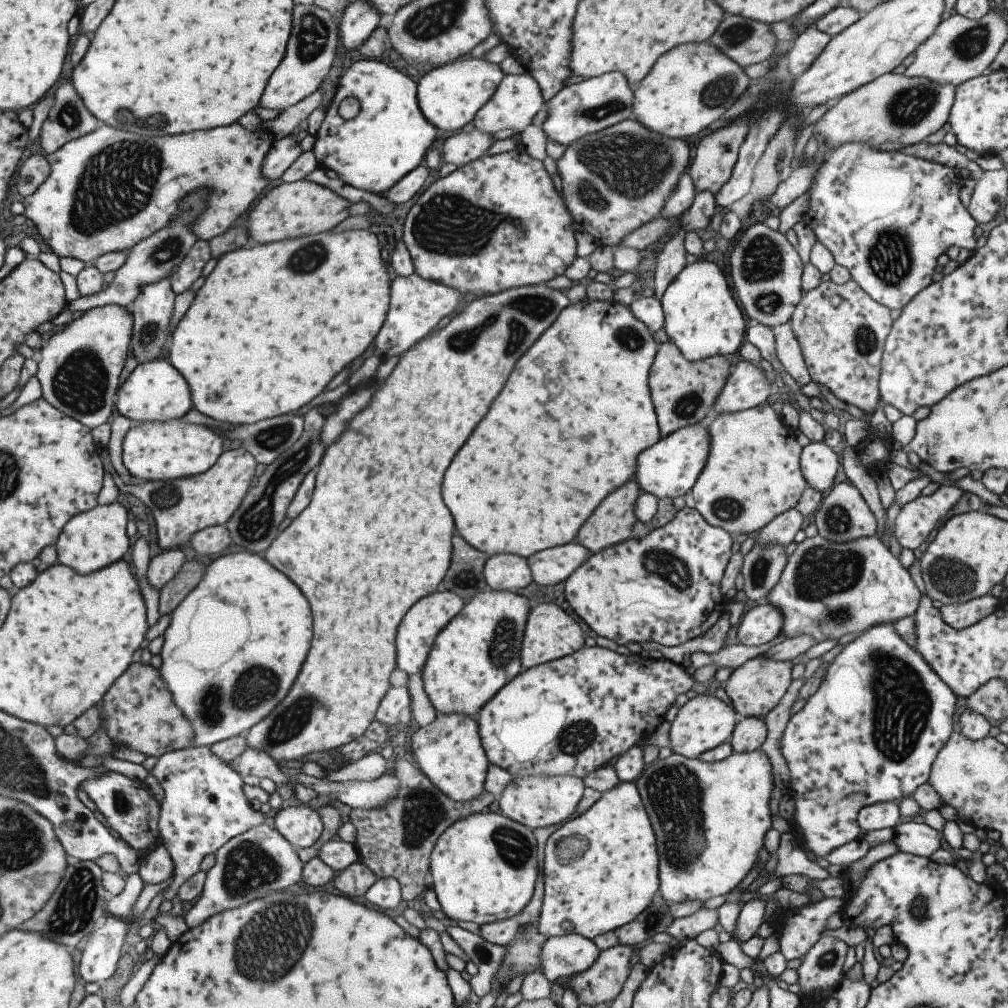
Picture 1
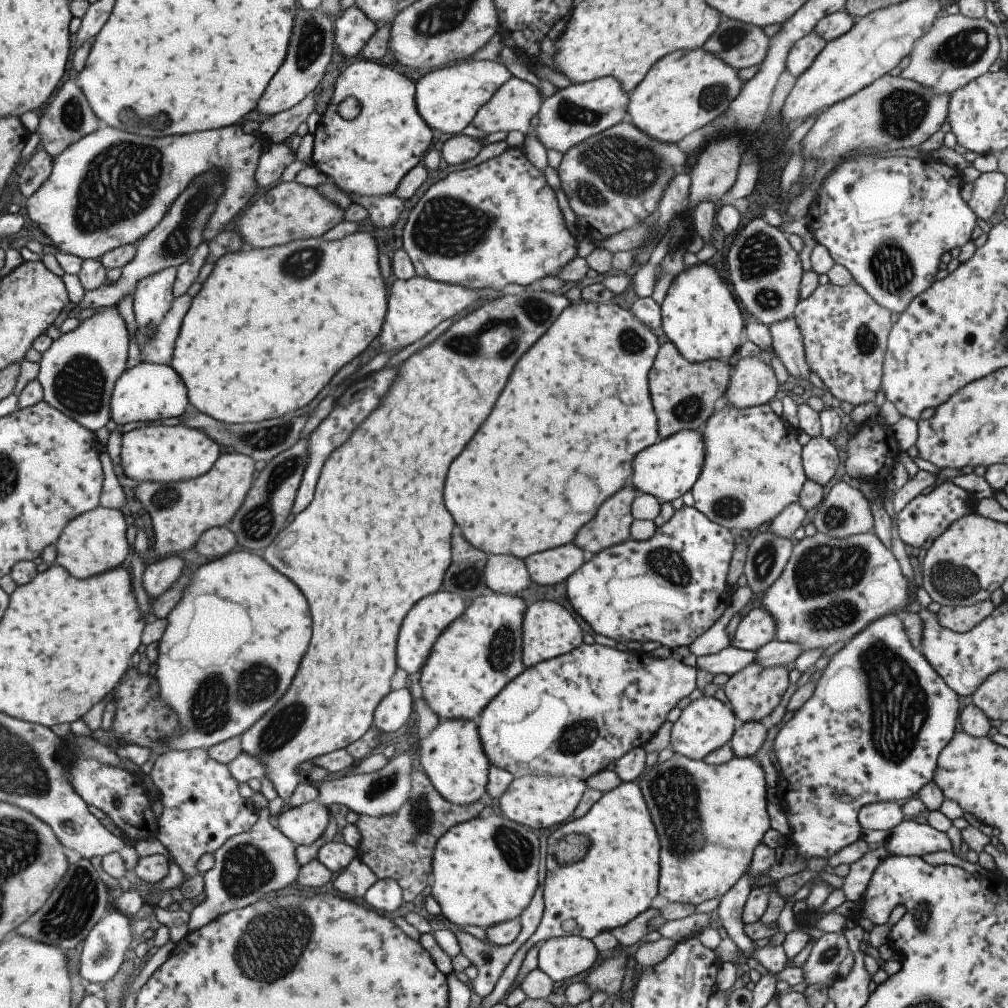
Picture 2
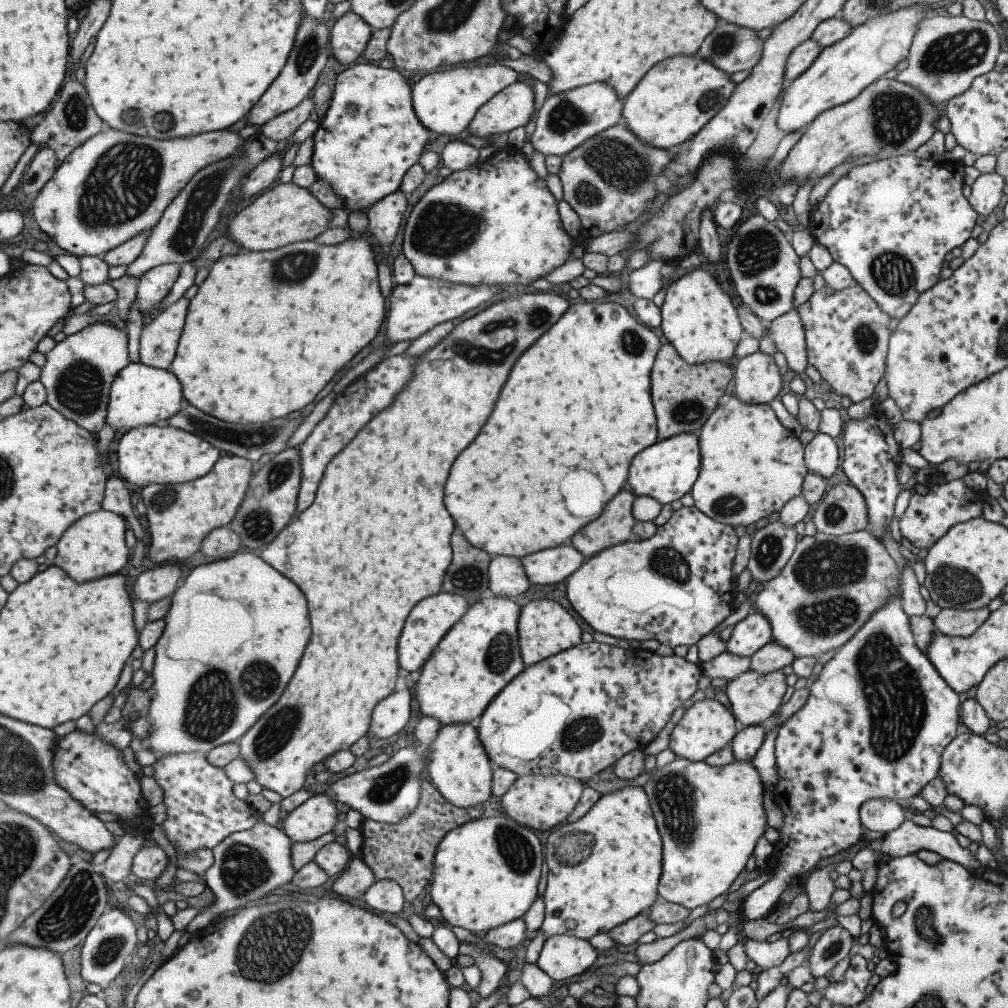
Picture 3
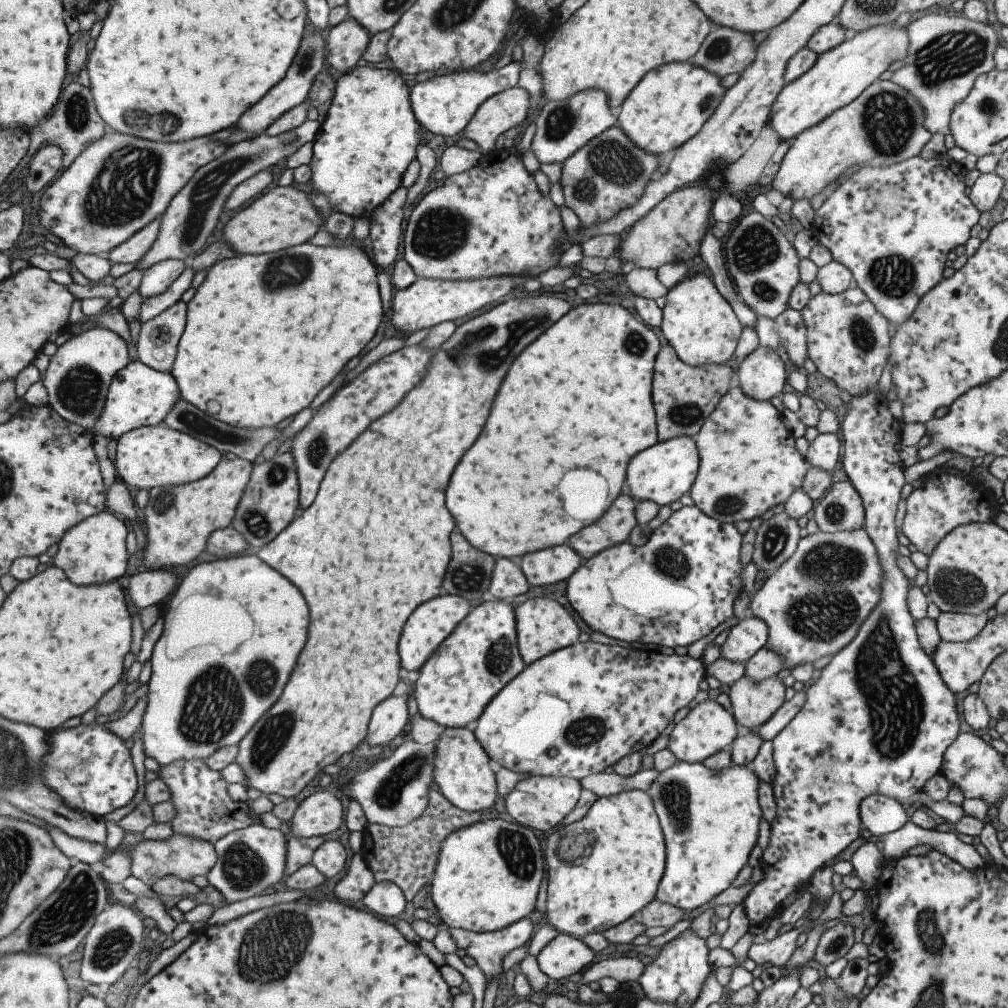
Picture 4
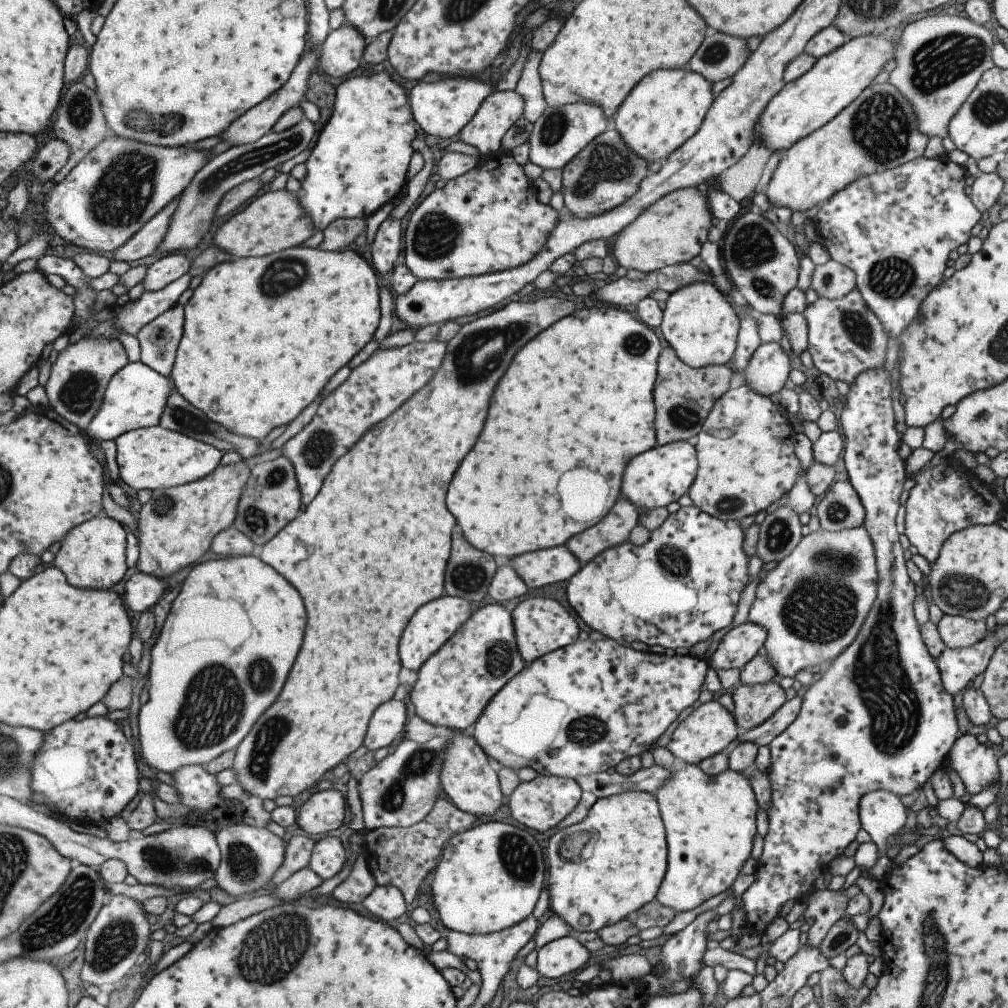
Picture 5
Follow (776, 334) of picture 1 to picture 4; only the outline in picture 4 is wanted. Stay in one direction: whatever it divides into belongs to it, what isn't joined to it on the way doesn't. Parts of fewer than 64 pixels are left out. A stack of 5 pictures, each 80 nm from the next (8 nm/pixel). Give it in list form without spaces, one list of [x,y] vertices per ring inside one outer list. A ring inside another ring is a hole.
[[[787,308],[773,322],[779,344],[785,348],[791,364],[801,370],[806,358],[806,330],[800,312]]]

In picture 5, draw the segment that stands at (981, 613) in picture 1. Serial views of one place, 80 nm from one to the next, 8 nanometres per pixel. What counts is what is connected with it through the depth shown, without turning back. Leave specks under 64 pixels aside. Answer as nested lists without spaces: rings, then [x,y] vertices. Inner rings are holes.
[[[942,615],[936,625],[936,629],[944,646],[952,649],[974,645],[986,635],[985,620],[977,619],[974,621],[959,615]]]

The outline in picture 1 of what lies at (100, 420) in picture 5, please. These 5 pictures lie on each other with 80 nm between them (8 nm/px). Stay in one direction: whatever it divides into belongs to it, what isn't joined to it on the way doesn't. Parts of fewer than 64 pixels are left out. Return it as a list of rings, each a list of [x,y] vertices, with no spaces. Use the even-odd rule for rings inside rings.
[[[161,358],[139,363],[133,368],[115,390],[113,409],[131,422],[167,422],[180,419],[192,409],[192,403],[187,382],[165,358]]]

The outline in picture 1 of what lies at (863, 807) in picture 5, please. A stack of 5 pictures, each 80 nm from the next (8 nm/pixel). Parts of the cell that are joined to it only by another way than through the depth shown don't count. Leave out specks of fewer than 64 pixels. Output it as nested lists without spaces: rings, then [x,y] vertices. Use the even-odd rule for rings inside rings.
[[[885,801],[861,808],[856,817],[856,824],[862,833],[883,828],[893,829],[900,823],[899,809],[895,802]]]

